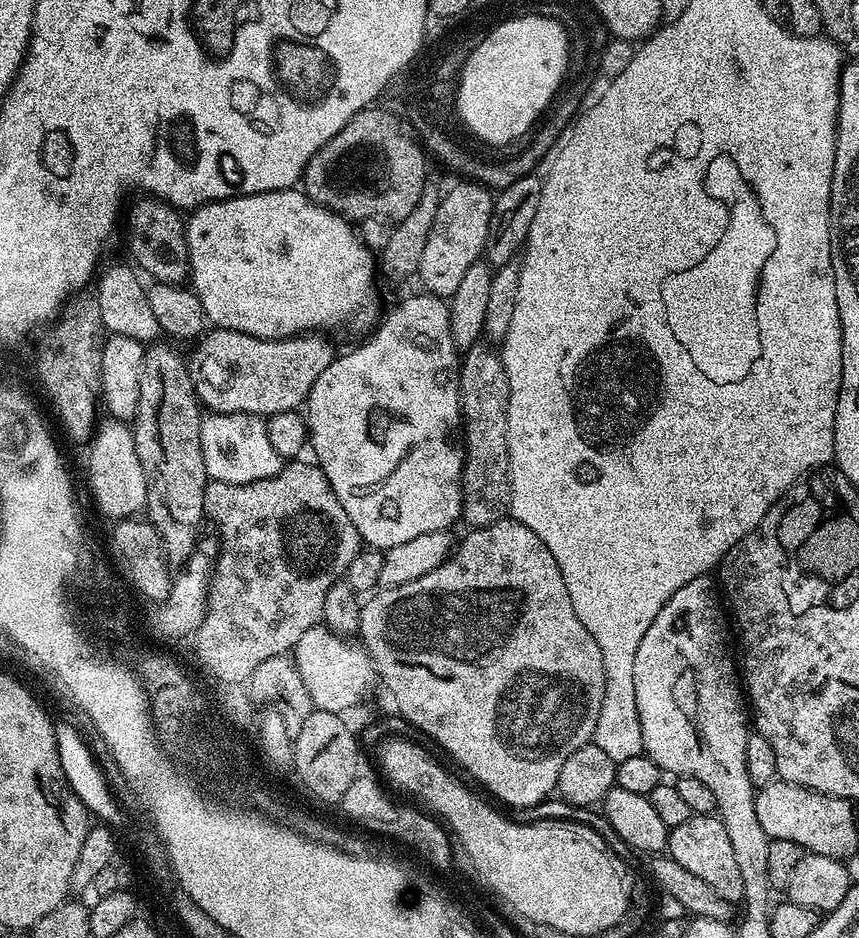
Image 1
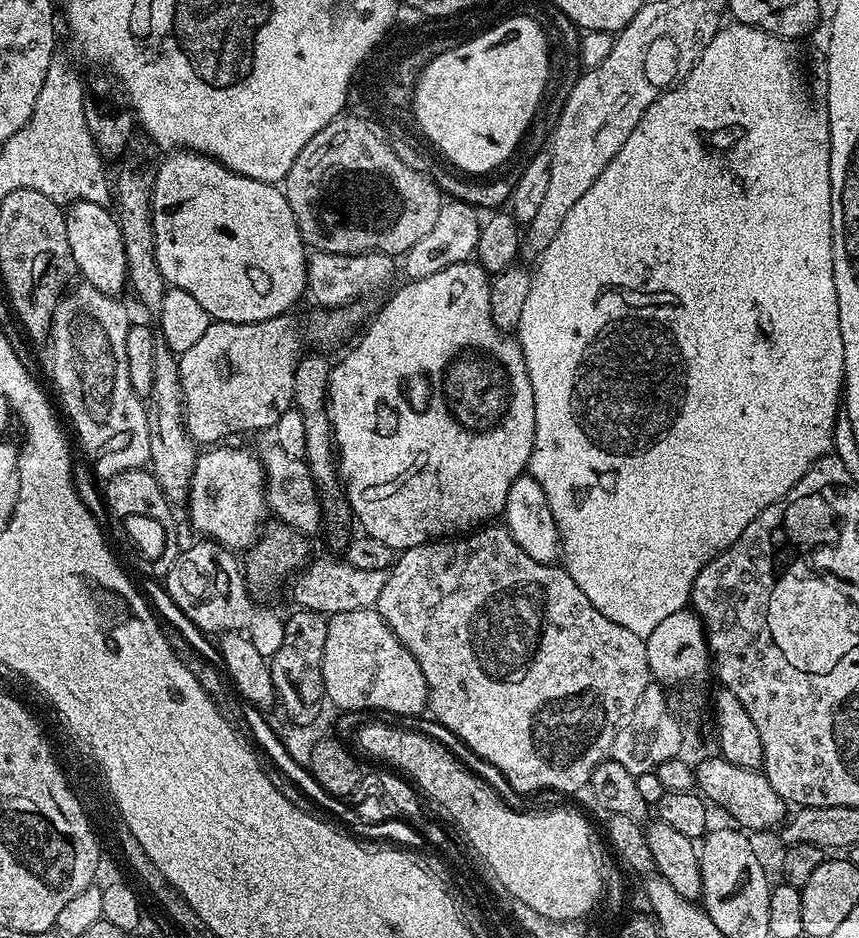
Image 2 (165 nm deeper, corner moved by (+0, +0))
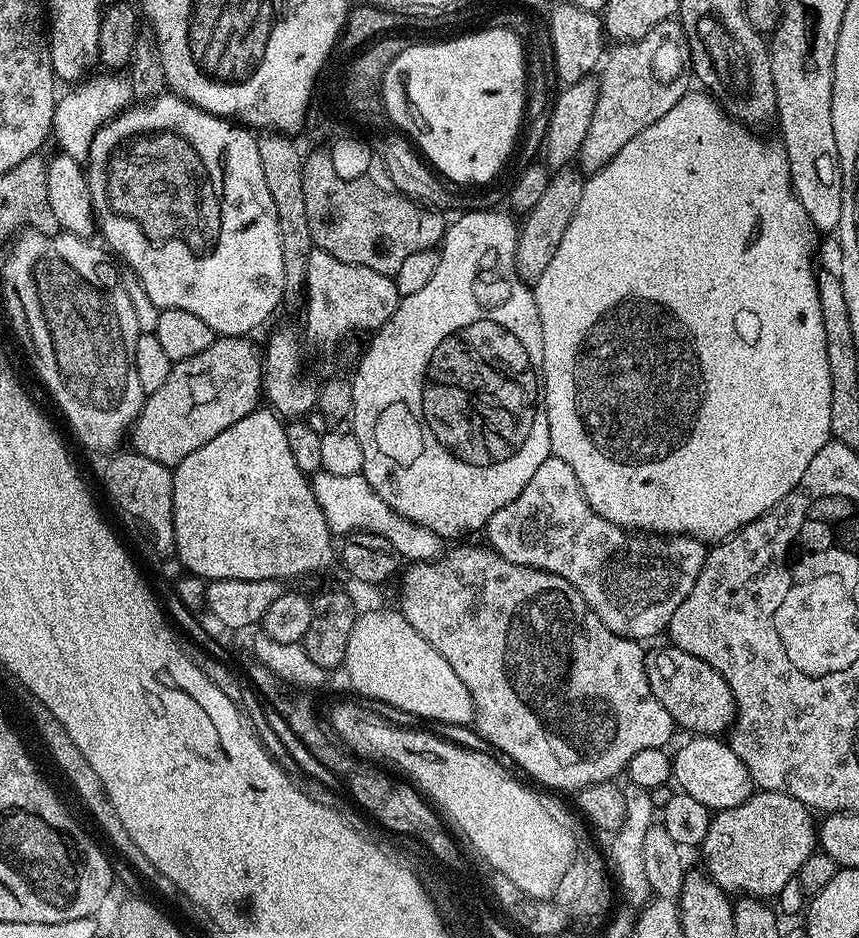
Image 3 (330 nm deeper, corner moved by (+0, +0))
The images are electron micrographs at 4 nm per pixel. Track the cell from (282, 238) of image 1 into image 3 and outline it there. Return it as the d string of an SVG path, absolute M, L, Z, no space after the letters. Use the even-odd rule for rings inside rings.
M175 94L154 96L125 108L110 122L103 124L98 134L94 134L94 142L90 146L86 161L86 175L92 195L92 211L98 217L99 231L104 231L103 243L132 267L129 269L140 279L150 302L154 302L156 308L190 310L190 314L202 318L202 322L206 322L206 326L210 326L214 334L247 337L252 334L248 332L254 331L263 322L264 304L270 303L275 296L283 297L282 238L278 234L278 210L274 210L274 198L270 198L266 177L262 175L262 158L258 158L258 139L247 127L237 126L231 119L223 116L210 114Z

